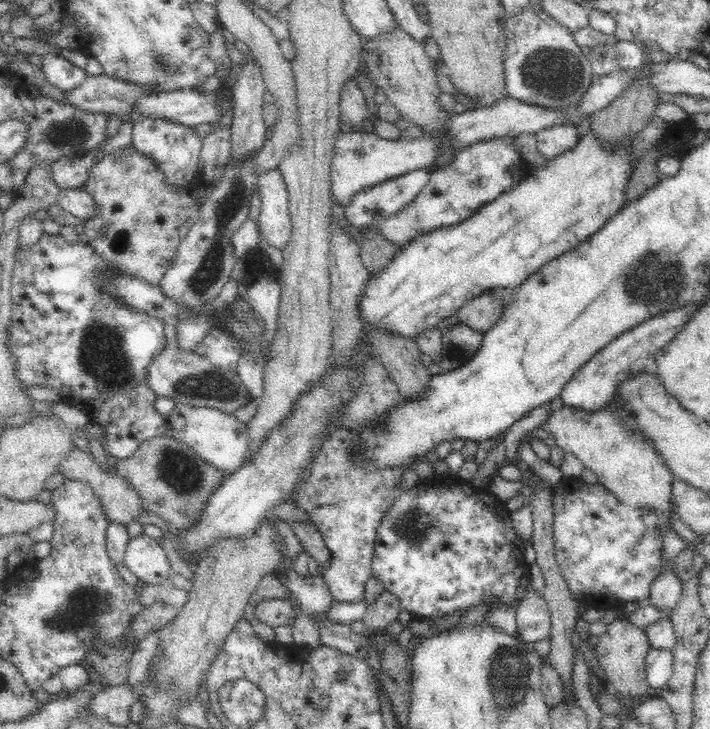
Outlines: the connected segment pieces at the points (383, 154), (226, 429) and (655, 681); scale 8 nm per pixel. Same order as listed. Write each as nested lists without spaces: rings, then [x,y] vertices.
[[[342,128],[336,133],[333,144],[331,198],[338,200],[342,206],[347,205],[352,194],[364,187],[371,187],[408,171],[434,164],[438,151],[439,142],[430,138],[429,134],[426,136],[422,134],[420,138],[400,142],[399,140],[382,139],[372,131],[362,132]]]
[[[176,403],[166,418],[171,436],[186,443],[210,466],[229,474],[245,461],[248,454],[247,426],[238,421],[234,414],[207,407]]]
[[[650,647],[645,656],[645,669],[650,689],[656,693],[673,673],[673,652],[666,648]]]

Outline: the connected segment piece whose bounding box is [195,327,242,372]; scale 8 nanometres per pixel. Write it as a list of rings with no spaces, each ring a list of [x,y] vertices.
[[[212,327],[209,334],[198,344],[195,354],[205,357],[214,366],[228,372],[237,372],[237,362],[242,357],[238,343],[228,335],[222,335],[222,330],[217,327]]]

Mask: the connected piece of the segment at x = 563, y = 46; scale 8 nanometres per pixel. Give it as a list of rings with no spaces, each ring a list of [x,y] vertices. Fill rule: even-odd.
[[[528,4],[524,12],[505,20],[505,35],[504,81],[512,98],[555,109],[573,105],[591,85],[594,75],[589,57],[574,43],[572,32],[545,11],[535,12]]]

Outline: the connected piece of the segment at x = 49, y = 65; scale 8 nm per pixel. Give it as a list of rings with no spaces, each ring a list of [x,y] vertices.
[[[48,55],[44,57],[44,61],[40,65],[48,82],[52,82],[54,86],[60,90],[74,90],[87,78],[84,71],[80,71],[75,64],[72,64],[70,59],[60,55]]]

